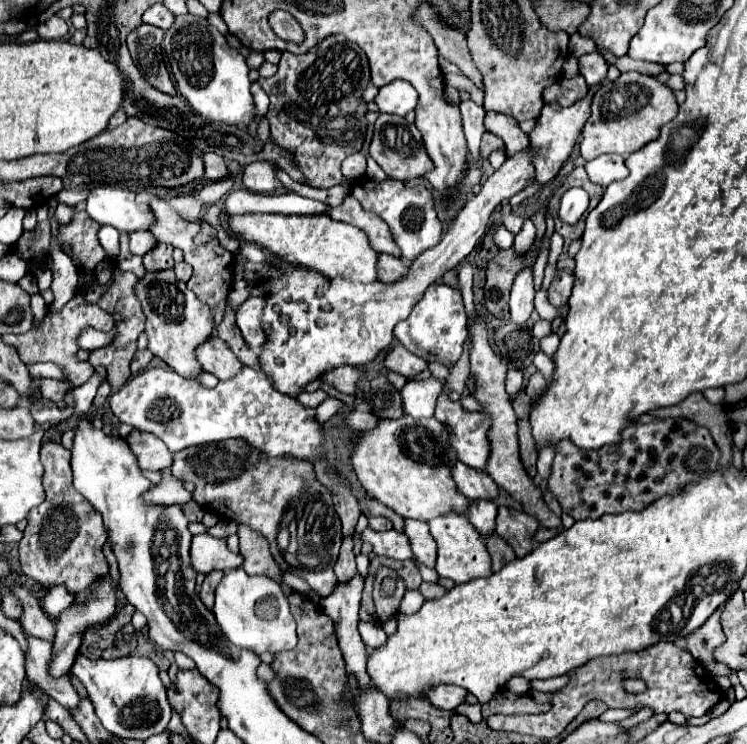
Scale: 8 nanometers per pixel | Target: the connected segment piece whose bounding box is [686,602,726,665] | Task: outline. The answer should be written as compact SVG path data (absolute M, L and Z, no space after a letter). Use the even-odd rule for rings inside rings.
M725 604L720 605L712 615L710 619L698 629L694 631L692 635L686 637L688 641L688 651L692 653L692 657L696 661L700 661L702 665L708 665L708 663L714 663L714 649L718 645L724 643L724 633L722 633L722 627L720 627L720 615L722 615L722 609L724 609Z

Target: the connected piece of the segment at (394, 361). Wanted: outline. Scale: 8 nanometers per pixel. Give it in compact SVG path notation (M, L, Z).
M396 345L388 351L386 359L384 359L384 367L390 371L396 371L404 377L412 377L420 371L424 371L428 367L428 363L424 363L422 359L418 359L414 353L410 353L404 345Z

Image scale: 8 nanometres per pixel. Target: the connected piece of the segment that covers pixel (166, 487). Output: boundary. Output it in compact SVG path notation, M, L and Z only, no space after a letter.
M164 469L162 481L158 485L152 485L150 491L142 493L142 499L150 505L160 505L160 507L170 507L170 505L182 505L192 499L192 495L184 489L184 483L176 479L170 469Z

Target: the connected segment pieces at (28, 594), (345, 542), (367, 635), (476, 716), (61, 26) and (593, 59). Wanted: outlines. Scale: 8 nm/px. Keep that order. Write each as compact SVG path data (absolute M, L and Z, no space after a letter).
M10 585L8 589L22 603L22 617L18 621L24 627L24 631L28 635L34 635L34 637L50 641L50 635L54 635L54 625L52 625L50 619L44 617L42 609L40 609L40 603L34 597L34 593L30 589L26 589L26 587L20 587L20 585Z
M352 535L344 537L344 539L342 539L342 549L340 549L338 561L336 561L336 565L334 565L334 573L336 573L338 581L348 581L350 577L356 575L356 561L354 561L352 547L354 547Z
M360 621L358 623L358 633L360 633L360 637L362 637L362 641L368 649L380 647L386 641L386 633L384 633L382 625L376 623L376 621L370 621L370 623Z
M462 703L460 705L460 709L456 709L456 711L460 711L462 715L466 715L472 723L480 723L482 721L482 713L480 713L480 703L476 703L476 705L468 705L468 703Z
M52 15L50 19L38 23L38 35L40 39L64 39L68 29L66 29L66 21L60 19L58 15Z
M598 51L588 53L588 55L580 57L578 63L580 63L580 75L586 79L586 83L590 87L600 85L606 79L608 61L602 57L602 53L598 53Z

